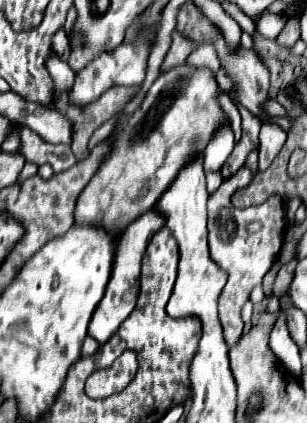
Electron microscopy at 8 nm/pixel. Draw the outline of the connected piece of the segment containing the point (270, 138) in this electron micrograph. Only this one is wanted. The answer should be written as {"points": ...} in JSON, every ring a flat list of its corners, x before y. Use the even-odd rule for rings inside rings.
{"points":[[266,124,260,130,260,170,266,170,286,140,286,132,278,124]]}

